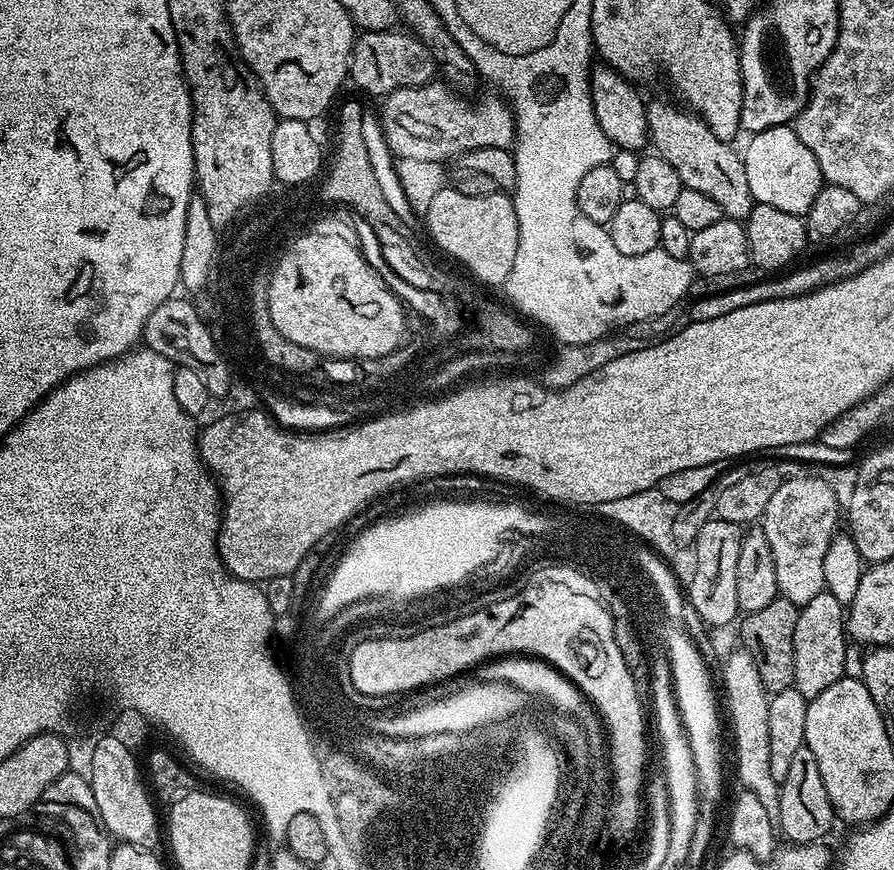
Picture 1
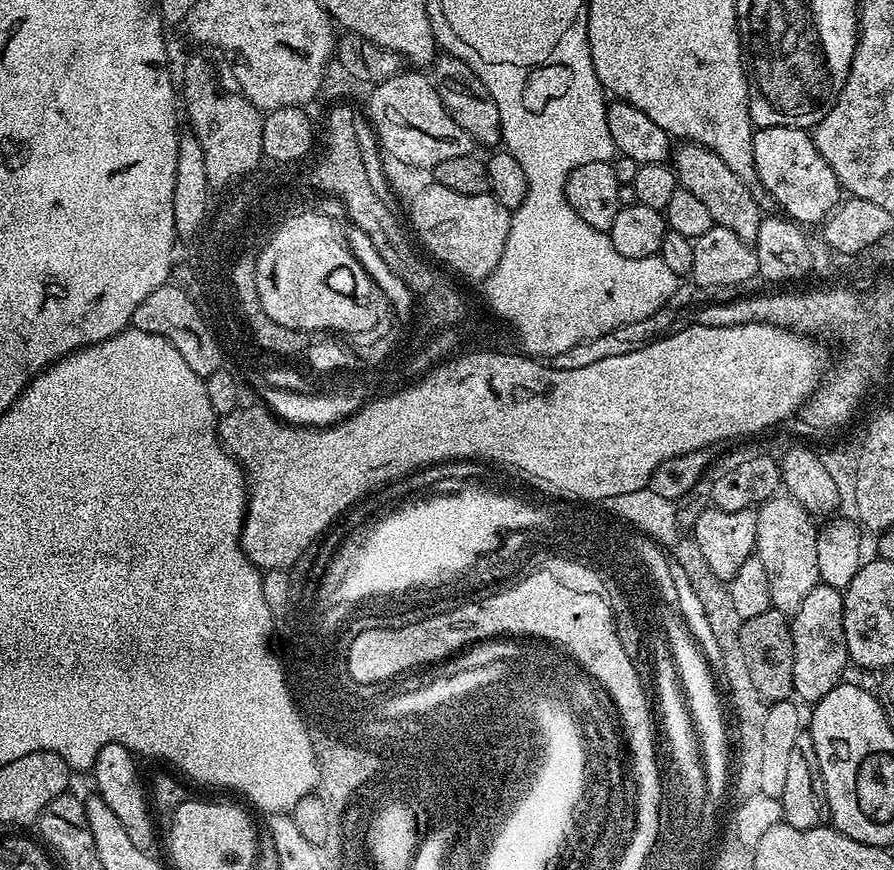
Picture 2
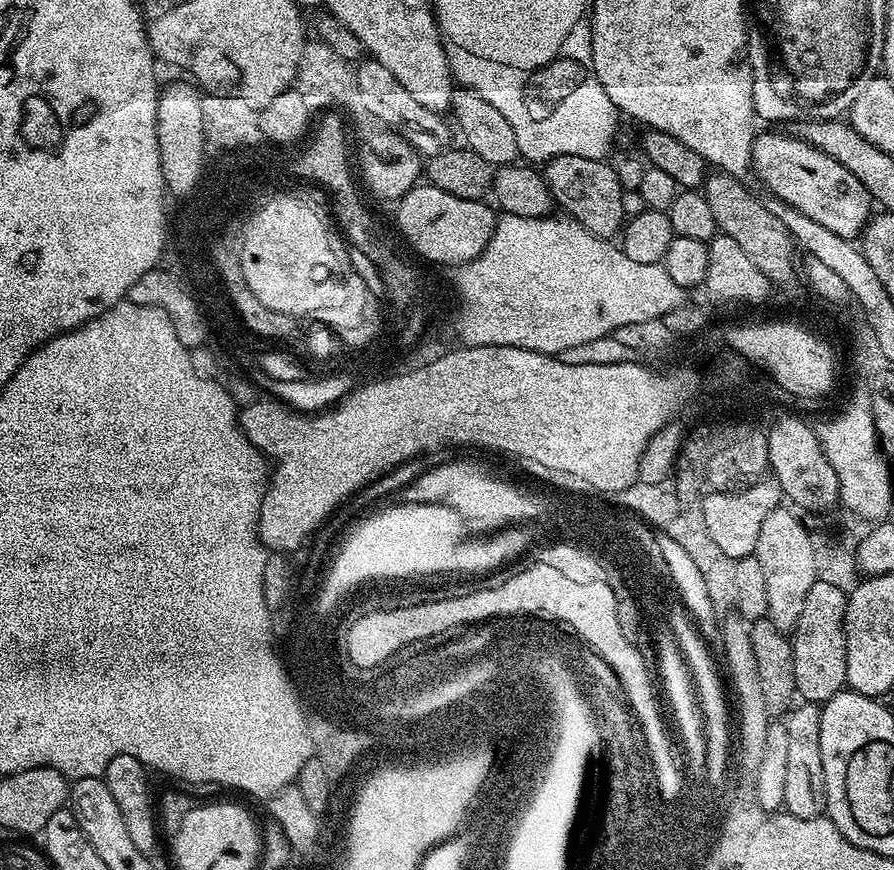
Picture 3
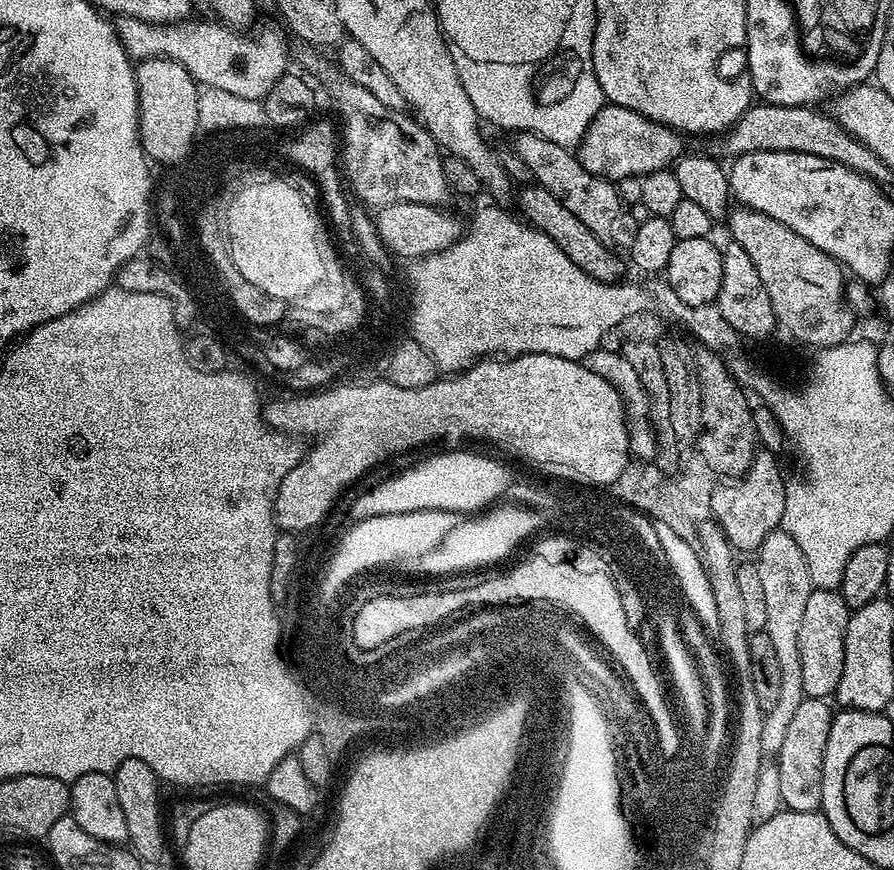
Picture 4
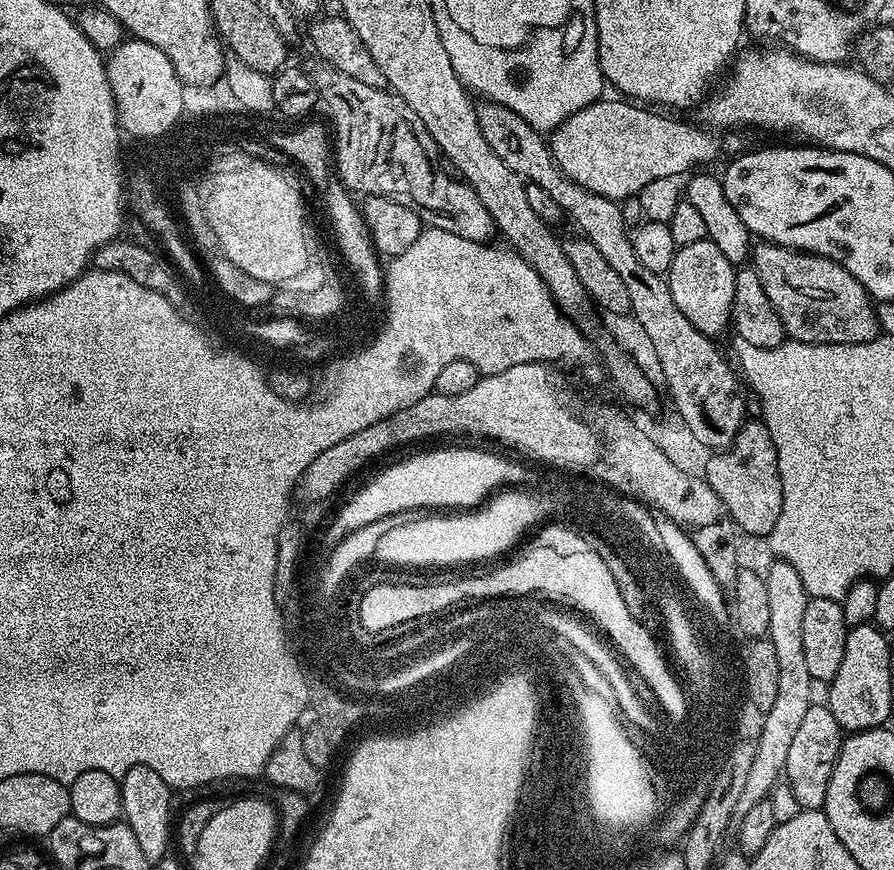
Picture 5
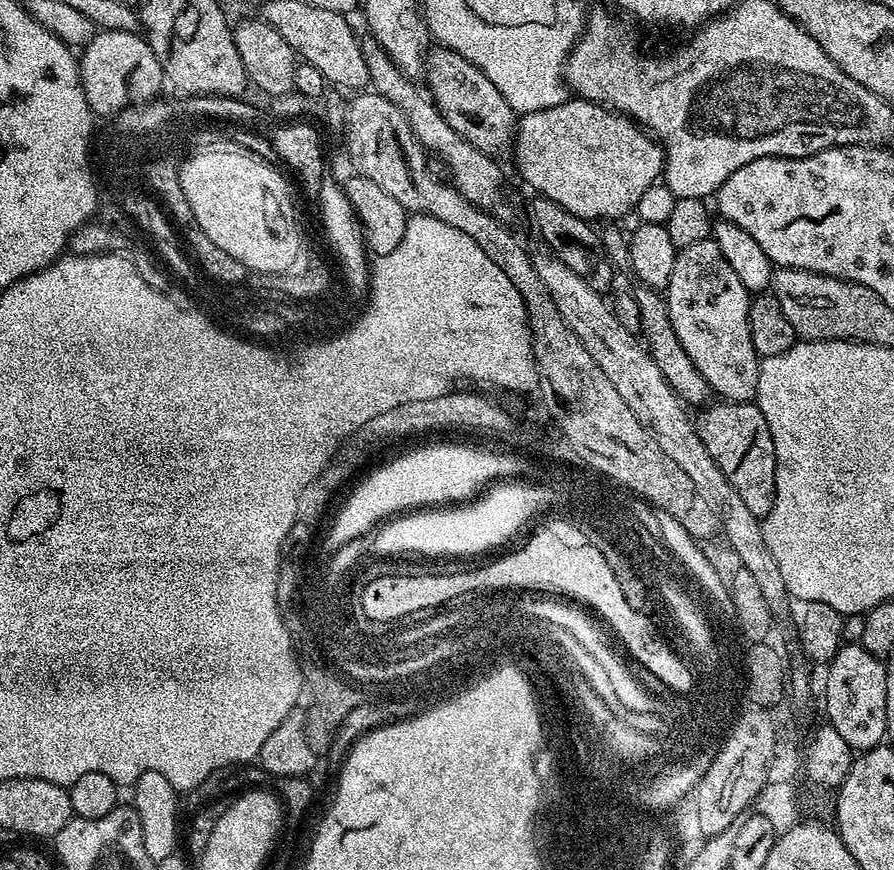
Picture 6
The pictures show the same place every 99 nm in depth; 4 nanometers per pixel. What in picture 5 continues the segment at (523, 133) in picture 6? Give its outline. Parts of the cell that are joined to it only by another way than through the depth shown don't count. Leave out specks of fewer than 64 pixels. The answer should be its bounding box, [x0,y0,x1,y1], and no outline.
[550,98,745,202]

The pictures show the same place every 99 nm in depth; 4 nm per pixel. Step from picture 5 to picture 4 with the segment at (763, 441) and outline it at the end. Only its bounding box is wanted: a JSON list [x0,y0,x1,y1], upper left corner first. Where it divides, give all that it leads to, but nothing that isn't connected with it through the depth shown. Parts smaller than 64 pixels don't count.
[708,451,786,553]

